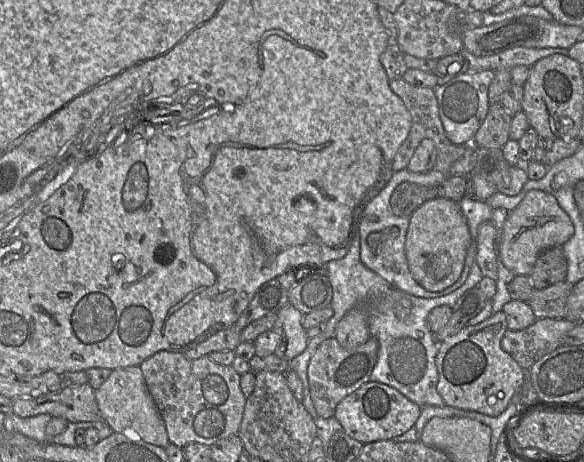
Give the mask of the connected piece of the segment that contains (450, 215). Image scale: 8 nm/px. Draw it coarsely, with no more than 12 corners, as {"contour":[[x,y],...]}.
{"contour":[[424,202],[405,254],[428,291],[456,283],[471,236],[458,203]]}

